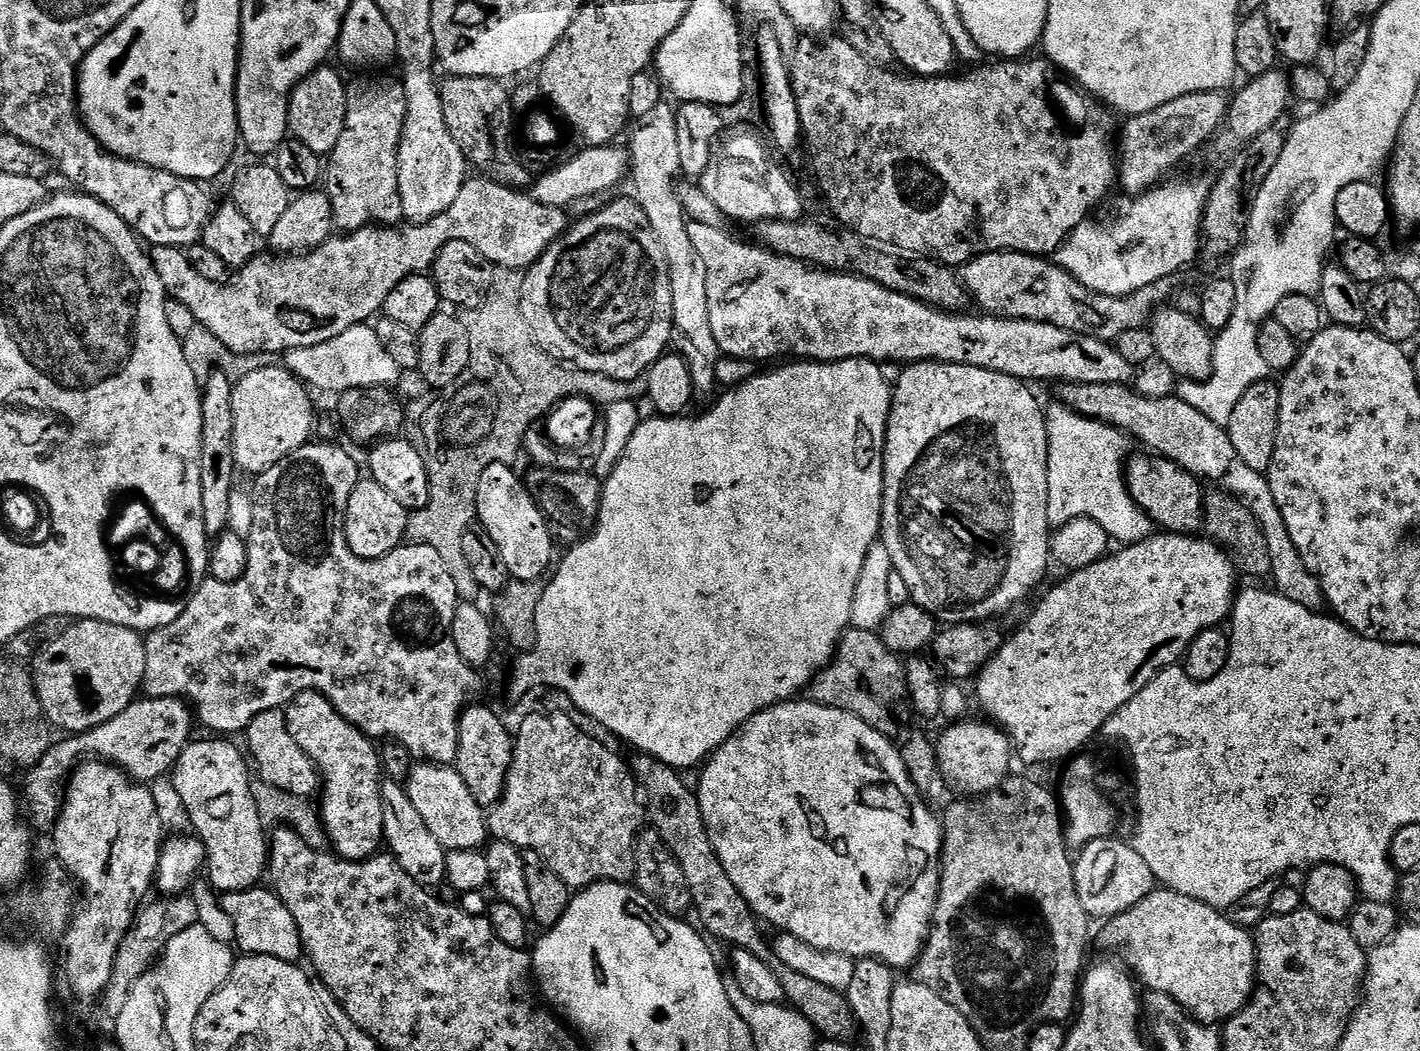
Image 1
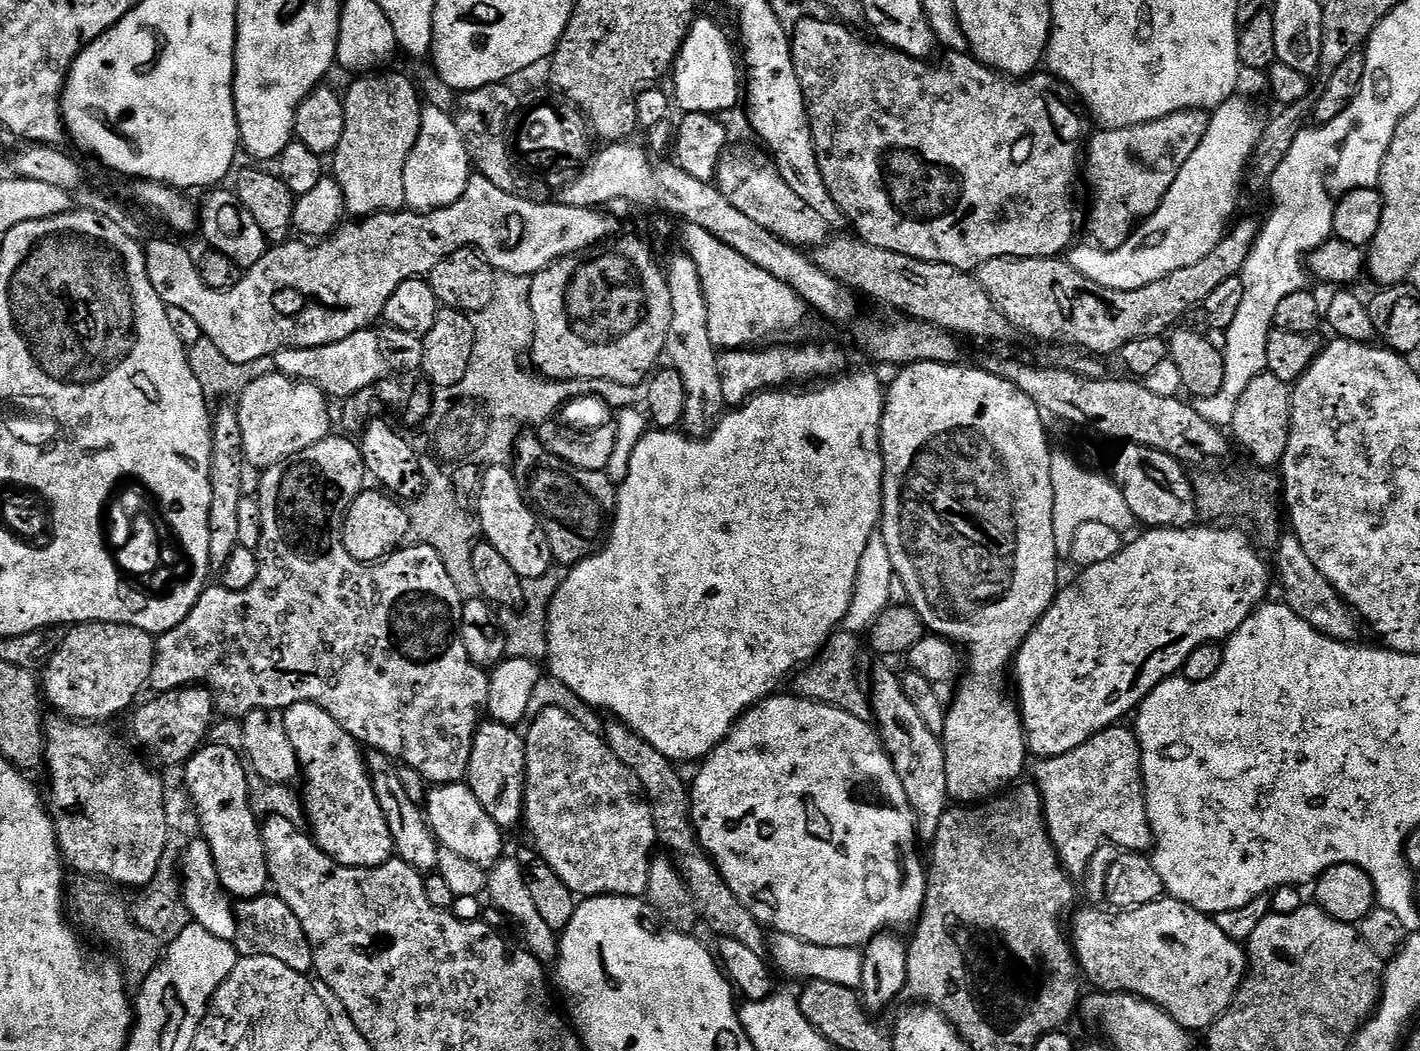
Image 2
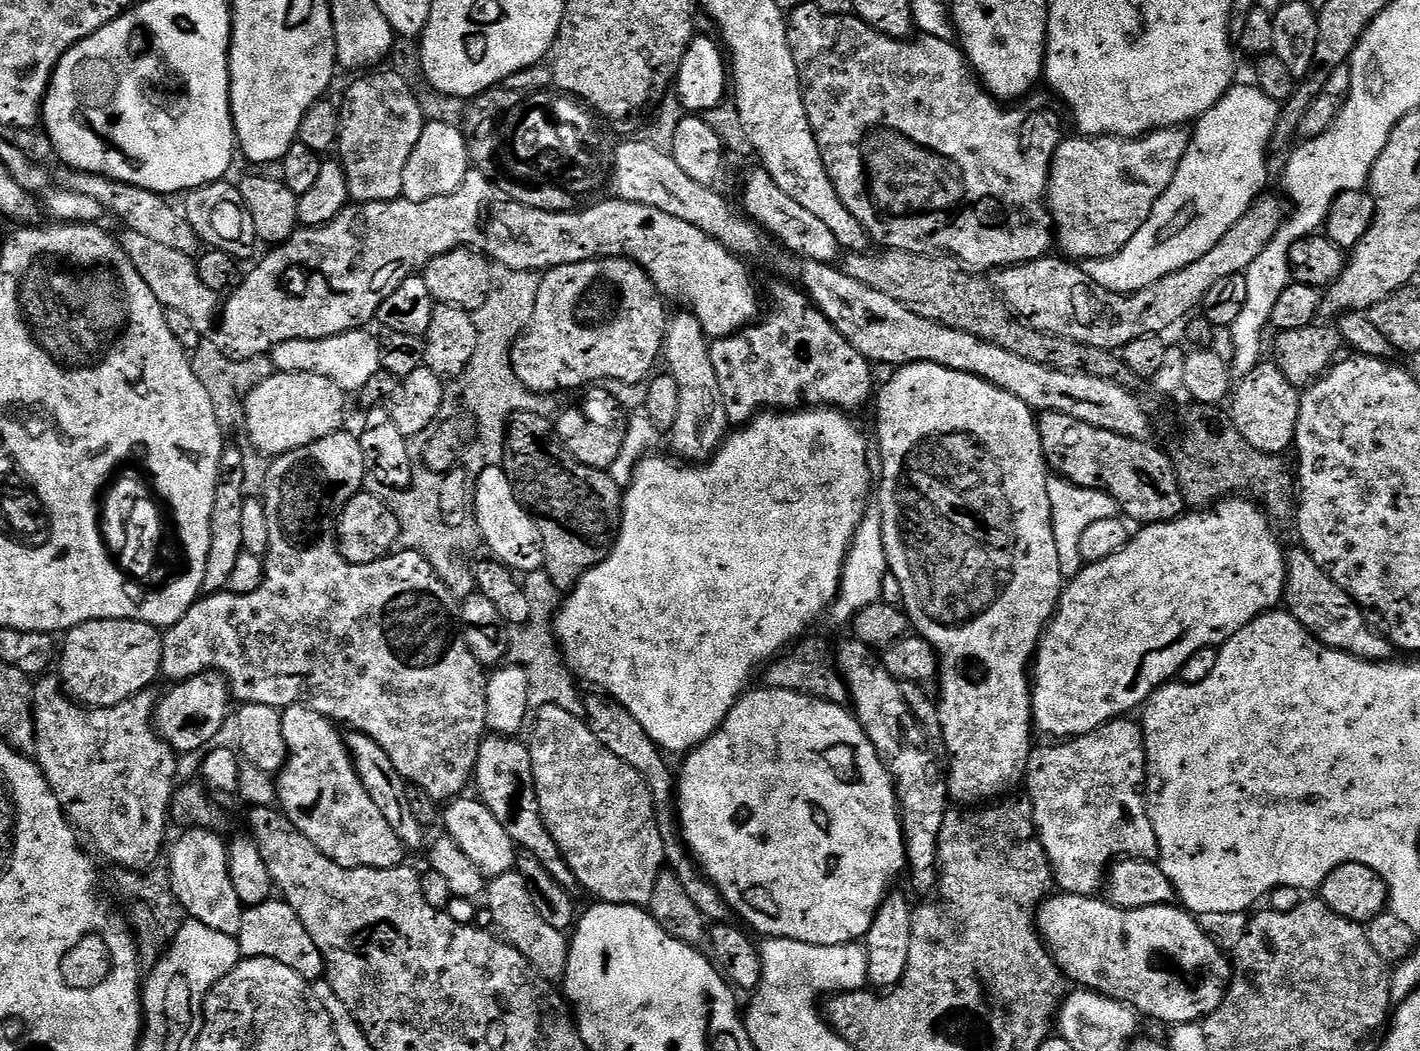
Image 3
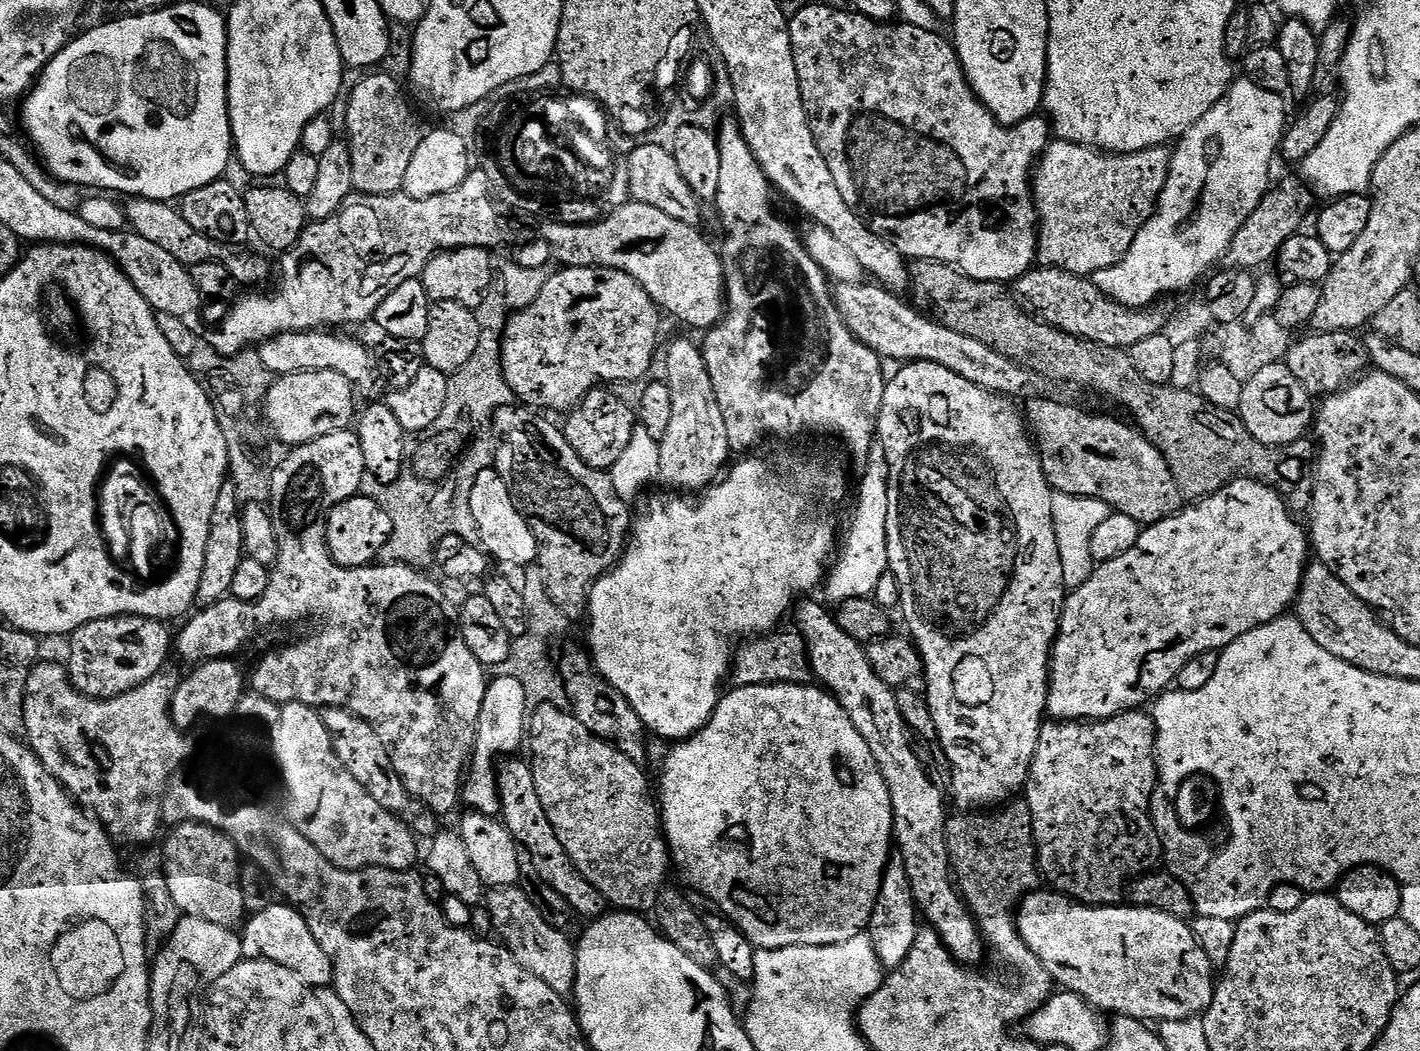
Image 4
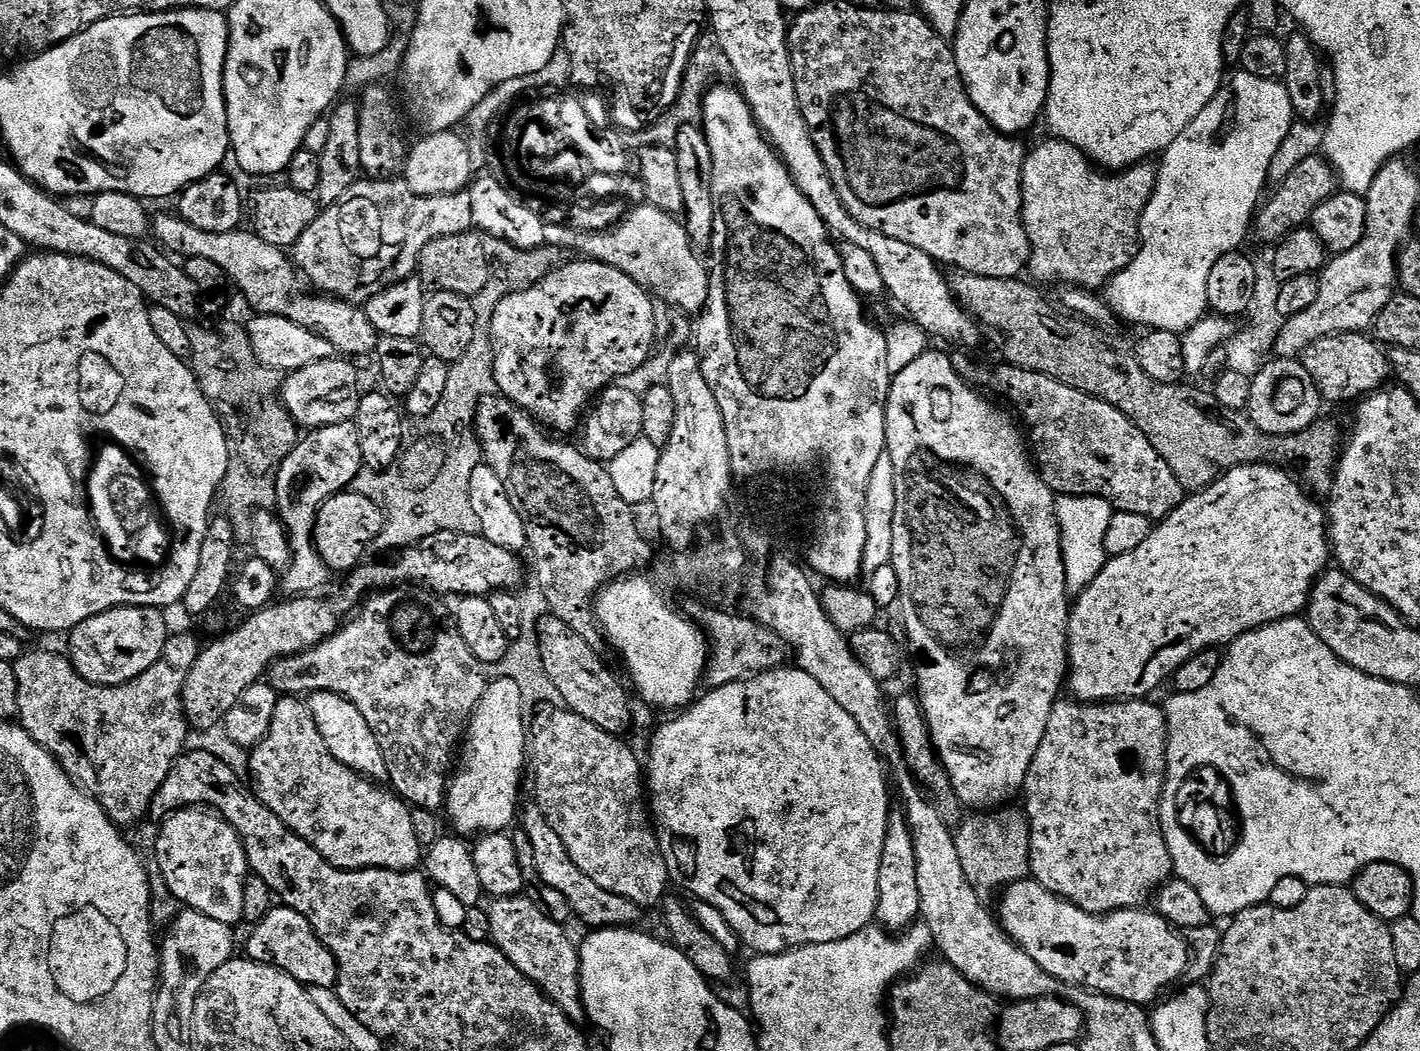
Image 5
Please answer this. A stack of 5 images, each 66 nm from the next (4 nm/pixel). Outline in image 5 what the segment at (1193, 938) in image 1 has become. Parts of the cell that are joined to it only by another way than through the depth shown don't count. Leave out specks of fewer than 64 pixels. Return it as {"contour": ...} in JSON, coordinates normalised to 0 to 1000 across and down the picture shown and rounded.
{"contour":[[[726,835],[706,846],[704,854],[703,874],[707,888],[720,904],[723,904],[723,908],[725,908],[725,912],[737,923],[737,927],[745,931],[750,938],[765,940],[767,944],[775,944],[777,948],[784,948],[796,955],[811,957],[837,922],[838,907],[835,892],[813,867],[795,866],[771,872],[742,852],[737,847],[737,843]]]}

